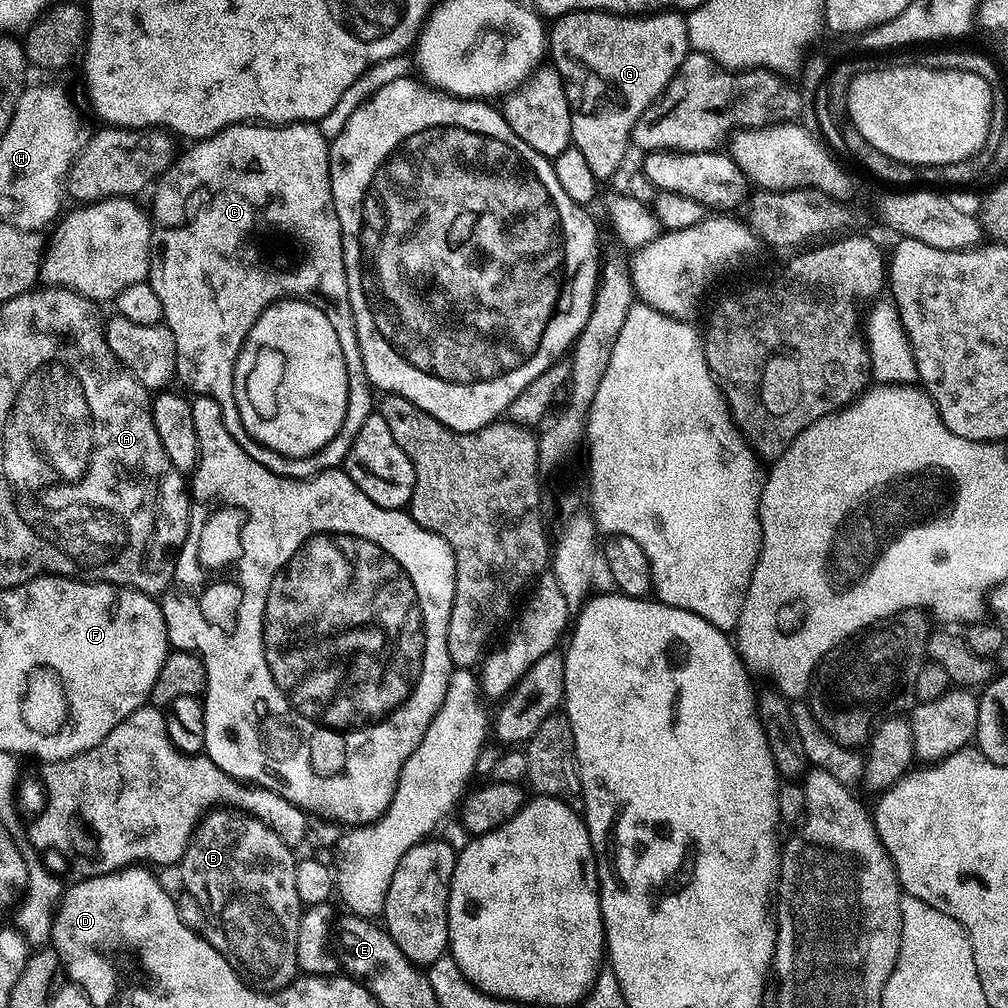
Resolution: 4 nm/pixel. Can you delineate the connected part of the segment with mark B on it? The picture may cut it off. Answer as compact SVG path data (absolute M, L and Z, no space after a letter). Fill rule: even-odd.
M213 810L205 815L192 839L188 841L188 848L184 851L184 859L180 861L178 871L180 871L180 880L184 883L183 891L192 894L205 910L208 923L206 939L212 943L214 950L218 950L227 958L230 966L236 969L236 973L241 976L245 984L249 984L258 992L267 994L281 992L286 985L297 979L296 947L298 946L298 926L302 912L292 912L292 908L282 908L282 904L276 904L276 890L270 890L270 826L266 826L258 818L239 810Z

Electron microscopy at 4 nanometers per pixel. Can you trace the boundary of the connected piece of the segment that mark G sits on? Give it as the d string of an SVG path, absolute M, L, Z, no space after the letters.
M599 10L568 12L551 21L546 48L550 58L552 54L551 67L564 79L570 106L572 144L582 150L586 166L590 166L597 177L604 178L619 170L624 151L630 148L630 135L636 119L663 96L664 87L687 58L690 51L688 22L676 10L661 10L651 14L617 14Z

